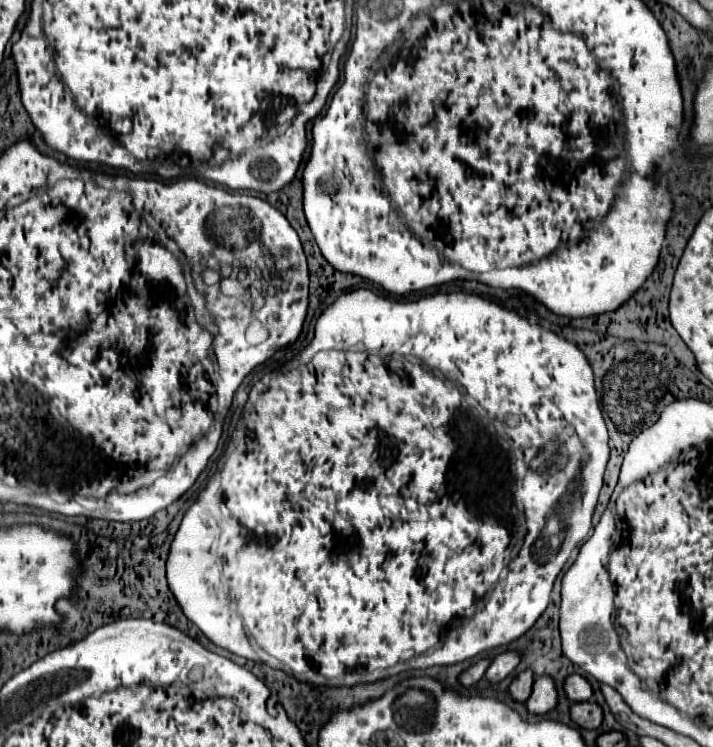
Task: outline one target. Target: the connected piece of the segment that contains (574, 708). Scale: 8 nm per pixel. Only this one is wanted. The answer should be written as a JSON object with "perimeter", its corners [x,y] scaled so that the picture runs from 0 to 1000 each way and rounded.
{"perimeter":[[[804,941],[801,944],[801,965],[818,976],[837,976],[843,971],[846,952],[835,941]]]}

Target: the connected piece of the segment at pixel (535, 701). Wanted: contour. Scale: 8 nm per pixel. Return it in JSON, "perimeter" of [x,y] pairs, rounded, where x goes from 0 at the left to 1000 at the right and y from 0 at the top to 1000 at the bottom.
{"perimeter":[[[756,906],[748,914],[745,933],[739,936],[739,952],[745,957],[764,957],[781,944],[781,925],[773,906]]]}

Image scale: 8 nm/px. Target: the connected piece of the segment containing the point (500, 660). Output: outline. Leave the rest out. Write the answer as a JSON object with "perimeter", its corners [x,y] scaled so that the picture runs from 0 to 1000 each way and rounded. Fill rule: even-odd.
{"perimeter":[[[717,871],[705,874],[686,890],[686,896],[680,898],[680,909],[686,914],[700,914],[725,893],[725,888],[728,888],[728,877],[725,874],[717,874]]]}

